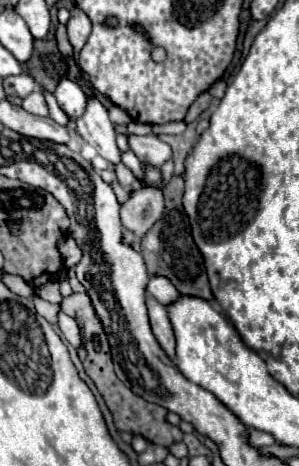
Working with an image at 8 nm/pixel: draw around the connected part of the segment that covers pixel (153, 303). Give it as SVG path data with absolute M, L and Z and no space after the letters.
M154 297L146 299L146 307L148 307L148 315L150 315L150 325L152 325L152 331L158 339L158 343L168 353L168 357L174 359L176 341L174 341L174 331L172 331L170 319L168 319L168 309L162 303L158 303Z

